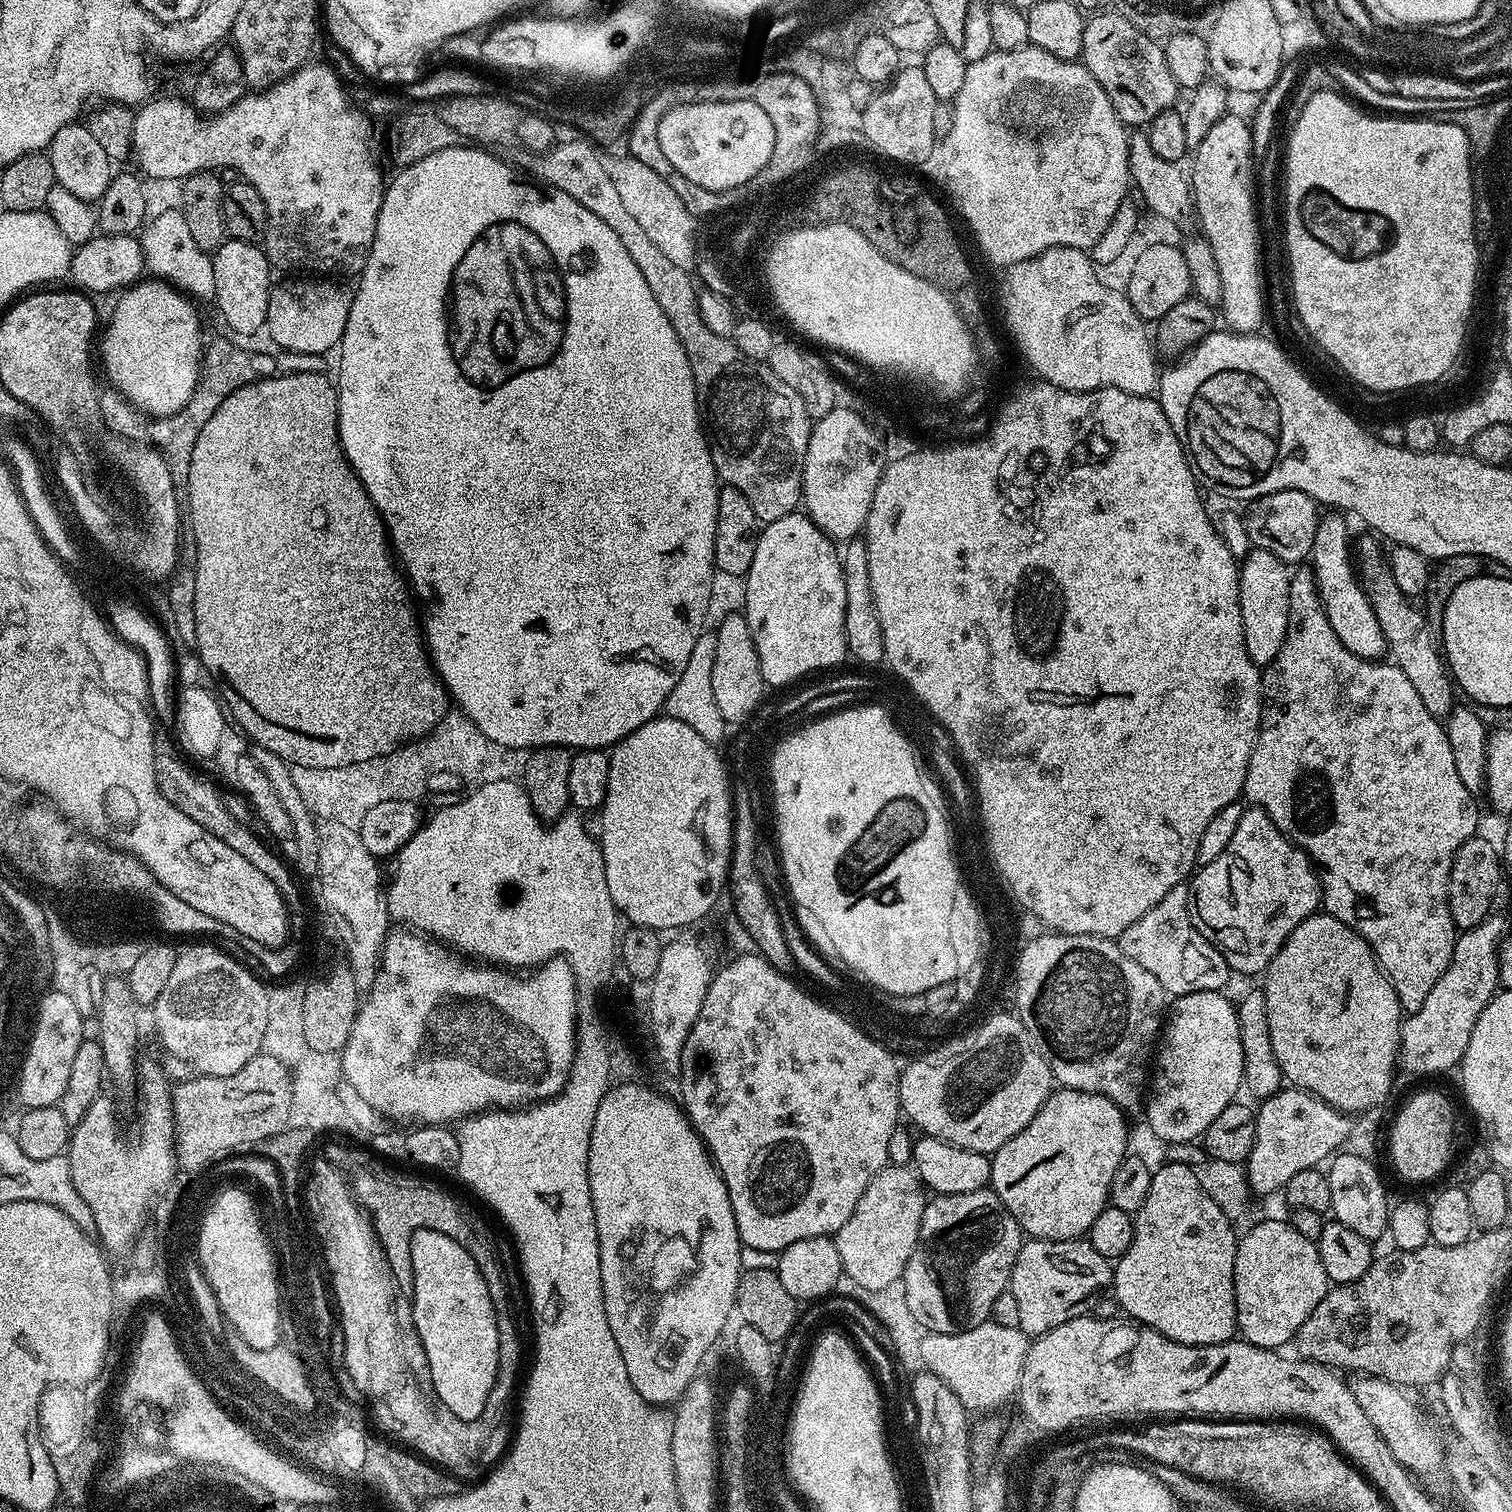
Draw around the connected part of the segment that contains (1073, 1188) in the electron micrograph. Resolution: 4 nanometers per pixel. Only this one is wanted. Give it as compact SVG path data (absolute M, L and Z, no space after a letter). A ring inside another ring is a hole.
M1060 1088L1053 1091L1042 1110L1034 1114L1034 1122L1030 1122L1026 1130L1014 1134L1006 1146L991 1153L990 1187L1029 1237L1037 1240L1074 1240L1090 1230L1094 1218L1098 1218L1109 1203L1108 1191L1114 1170L1118 1170L1129 1151L1128 1124L1124 1119L1124 1109L1102 1094Z

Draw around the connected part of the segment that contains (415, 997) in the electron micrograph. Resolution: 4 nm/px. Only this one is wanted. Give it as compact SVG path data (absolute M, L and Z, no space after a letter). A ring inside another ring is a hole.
M400 930L404 932L389 931L387 940L384 941L384 951L380 954L380 971L377 974L371 991L367 993L368 1001L361 1003L356 1010L356 1021L350 1030L350 1038L346 1042L346 1046L339 1053L340 1071L343 1077L348 1080L350 1086L354 1088L360 1100L373 1112L379 1112L381 1117L392 1120L409 1120L409 1125L423 1126L425 1124L439 1124L441 1126L452 1126L457 1122L463 1121L469 1116L477 1115L481 1112L489 1110L511 1110L514 1108L522 1108L529 1104L538 1104L541 1100L550 1100L559 1094L564 1088L564 1084L568 1080L568 1075L572 1069L572 1064L576 1060L576 1034L578 1031L578 1009L576 1007L576 979L574 978L574 970L563 958L555 960L547 960L545 964L541 964L531 974L517 974L512 970L505 970L500 966L485 966L480 962L469 962L463 955L457 954L455 951L449 950L445 945L437 942L435 939L429 938L423 934L417 934L412 930Z

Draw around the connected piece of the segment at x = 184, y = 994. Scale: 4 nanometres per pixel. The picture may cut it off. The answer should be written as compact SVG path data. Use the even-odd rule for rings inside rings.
M196 944L177 955L170 982L166 982L150 1012L156 1023L156 1032L170 1055L189 1064L193 1068L191 1071L201 1076L229 1076L238 1074L250 1058L259 1056L266 1044L270 1025L267 1016L268 993L269 989L264 988L263 982L250 969L243 968L234 957L208 944Z

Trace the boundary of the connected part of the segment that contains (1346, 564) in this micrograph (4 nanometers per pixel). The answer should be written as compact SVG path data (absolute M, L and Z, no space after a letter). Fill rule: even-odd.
M1328 510L1321 515L1318 530L1314 530L1314 546L1310 557L1310 571L1316 577L1316 589L1338 642L1363 660L1380 660L1388 643L1378 626L1378 618L1370 606L1368 596L1358 579L1357 571L1348 554L1348 524L1339 511ZM1312 564L1312 565L1311 565ZM1383 654L1383 655L1382 655Z

